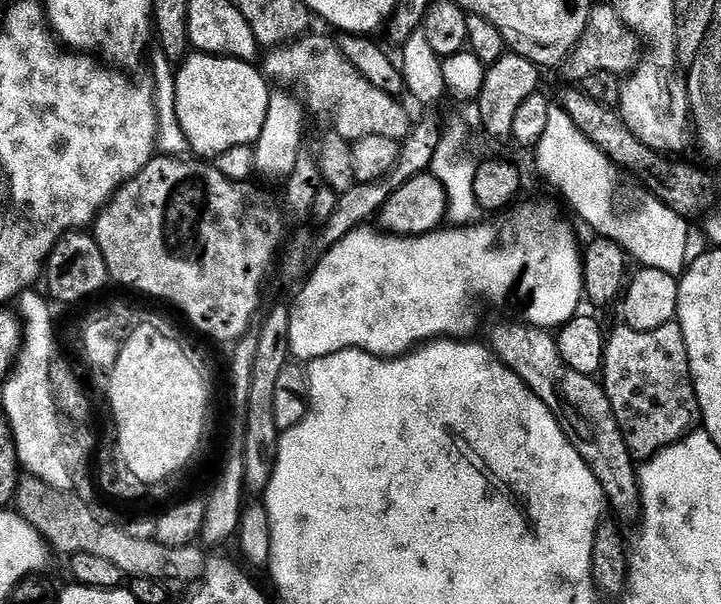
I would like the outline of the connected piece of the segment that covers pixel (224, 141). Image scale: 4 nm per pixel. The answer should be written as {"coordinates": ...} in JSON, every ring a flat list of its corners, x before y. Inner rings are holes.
{"coordinates":[[194,54,183,61,184,69,177,71,176,120,180,123,182,136,188,139,195,155,200,158,215,158,234,150,234,146,255,145,266,123,270,106,270,84,265,73,255,63,247,60,232,60,229,56]]}

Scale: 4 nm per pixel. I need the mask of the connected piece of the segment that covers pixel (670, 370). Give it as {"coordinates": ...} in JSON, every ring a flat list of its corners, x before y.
{"coordinates":[[679,323,645,332,619,327,611,329,604,346,602,387,626,446,637,461,647,462,701,427,700,403]]}

